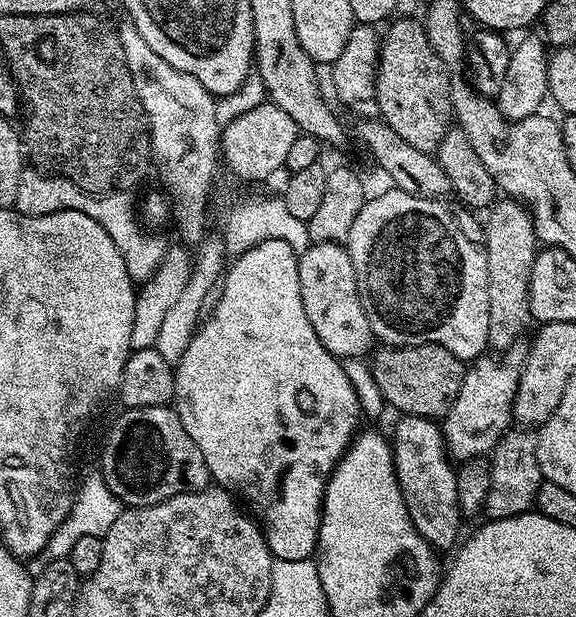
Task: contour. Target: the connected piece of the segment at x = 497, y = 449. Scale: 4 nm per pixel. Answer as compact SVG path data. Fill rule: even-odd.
M508 430L489 453L491 481L485 505L487 520L504 520L534 509L537 490L545 483L541 466L537 466L537 435L531 430Z

